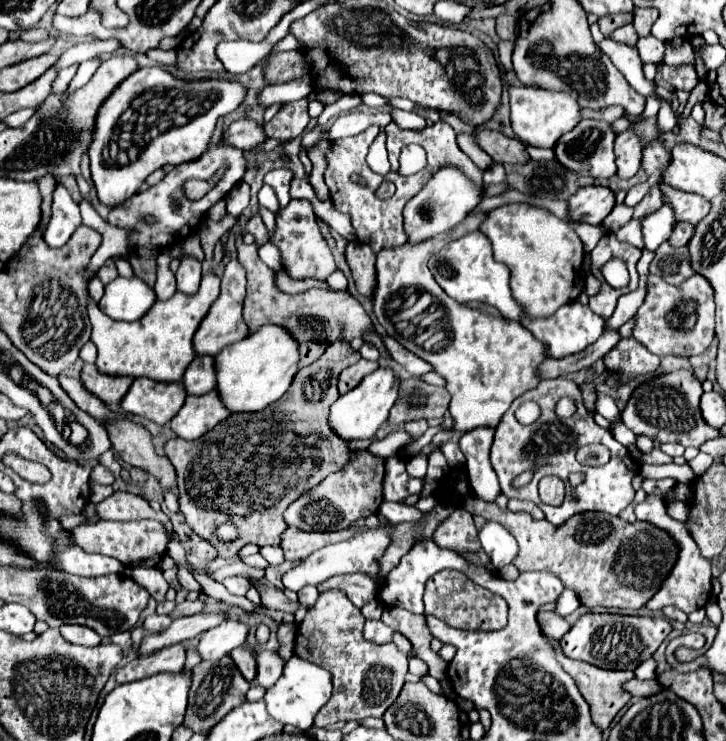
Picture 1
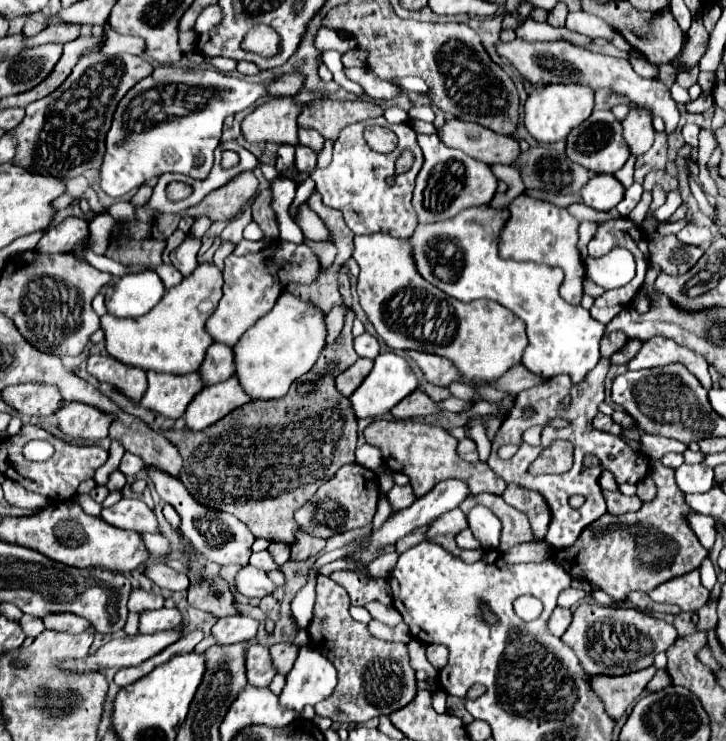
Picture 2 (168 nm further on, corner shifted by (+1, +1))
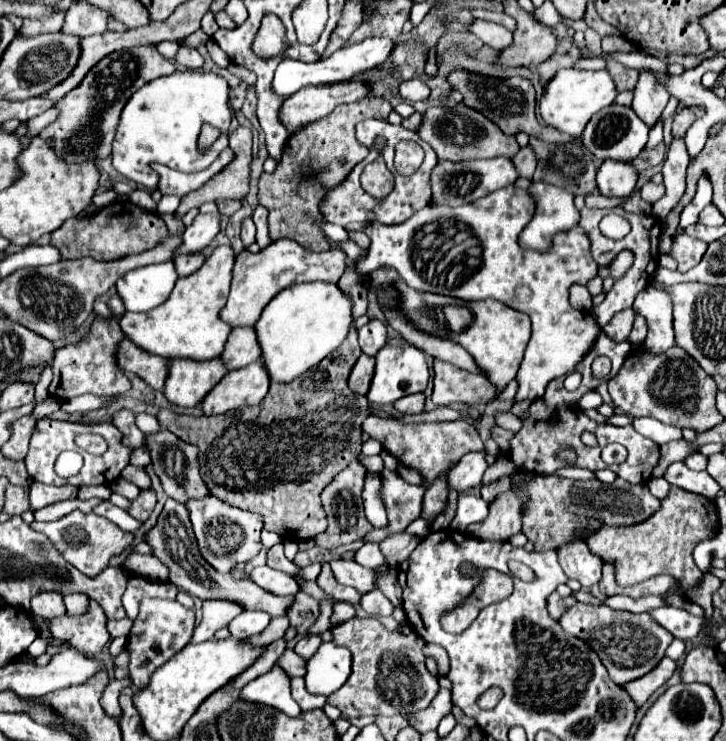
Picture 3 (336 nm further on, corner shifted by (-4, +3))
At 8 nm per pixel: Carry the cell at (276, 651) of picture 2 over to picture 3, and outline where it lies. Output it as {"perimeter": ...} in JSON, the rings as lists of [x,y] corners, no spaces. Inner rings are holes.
{"perimeter":[[[319,633],[307,635],[307,637],[303,637],[301,641],[297,641],[297,645],[295,645],[295,653],[301,655],[301,657],[305,657],[305,659],[309,659],[309,657],[315,653],[315,649],[319,649],[321,643],[323,643],[323,639],[321,639]]]}

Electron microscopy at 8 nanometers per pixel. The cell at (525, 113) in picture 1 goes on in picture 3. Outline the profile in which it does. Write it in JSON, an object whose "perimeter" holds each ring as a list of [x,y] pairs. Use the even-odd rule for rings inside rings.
{"perimeter":[[[559,69],[555,77],[547,83],[545,95],[541,97],[539,111],[547,125],[569,133],[569,135],[581,135],[589,119],[601,111],[603,107],[611,105],[617,97],[615,83],[607,69],[601,71],[577,71],[577,69]]]}

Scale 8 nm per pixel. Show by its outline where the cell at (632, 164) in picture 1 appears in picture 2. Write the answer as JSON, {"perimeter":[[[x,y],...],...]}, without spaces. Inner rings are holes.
{"perimeter":[[[638,105],[630,107],[628,117],[622,121],[624,139],[630,147],[630,155],[640,157],[646,149],[652,147],[654,141],[654,127],[652,127],[652,113]]]}

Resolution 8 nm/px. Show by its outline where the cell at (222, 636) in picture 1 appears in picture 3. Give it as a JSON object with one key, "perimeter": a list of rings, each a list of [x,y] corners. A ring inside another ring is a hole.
{"perimeter":[[[243,611],[239,617],[235,617],[229,623],[229,631],[237,639],[247,639],[251,635],[261,633],[269,621],[271,621],[271,617],[263,611]]]}

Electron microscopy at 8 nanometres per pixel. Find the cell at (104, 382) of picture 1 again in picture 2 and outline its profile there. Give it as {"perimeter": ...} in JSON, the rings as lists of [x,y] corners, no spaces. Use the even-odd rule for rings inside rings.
{"perimeter":[[[90,355],[88,357],[88,373],[94,375],[100,383],[108,383],[118,393],[132,401],[140,401],[144,389],[146,389],[146,371],[118,363],[112,357],[102,355]]]}

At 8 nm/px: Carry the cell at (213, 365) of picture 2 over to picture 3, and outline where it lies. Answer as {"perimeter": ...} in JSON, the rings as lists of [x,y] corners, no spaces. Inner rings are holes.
{"perimeter":[[[253,327],[233,329],[229,339],[227,339],[225,351],[221,355],[227,369],[233,371],[233,369],[247,367],[249,363],[255,363],[259,357],[261,357],[261,353],[259,353],[259,343],[257,343],[257,337],[255,337],[255,329]]]}

